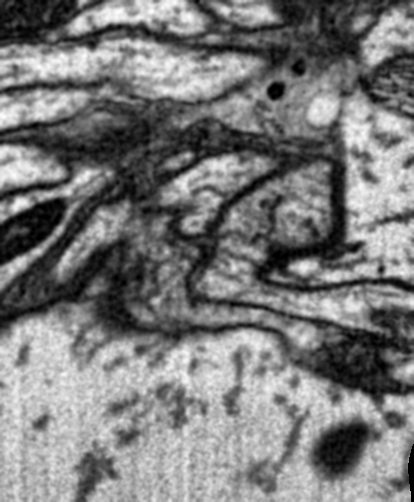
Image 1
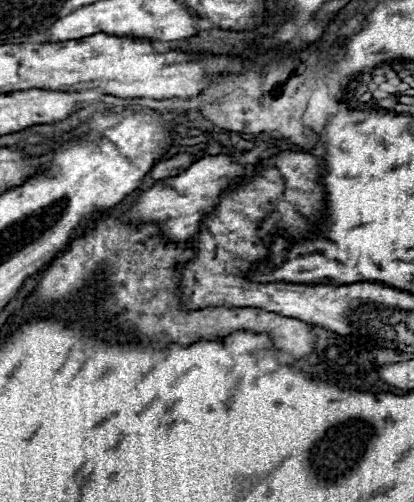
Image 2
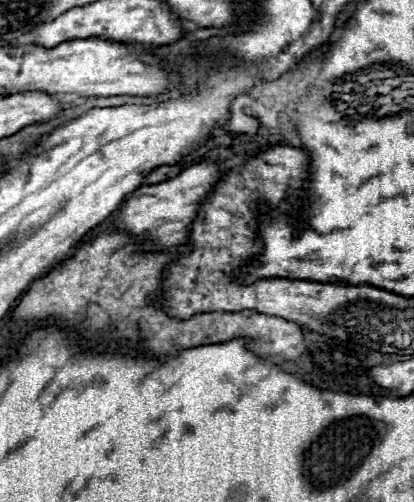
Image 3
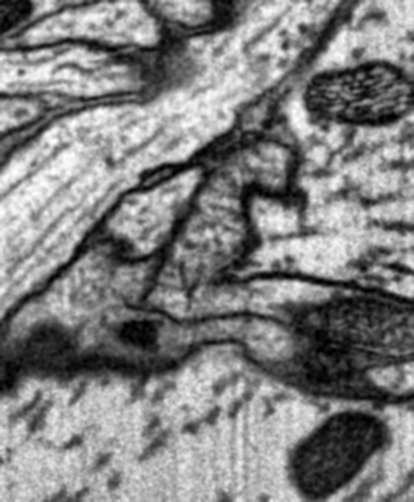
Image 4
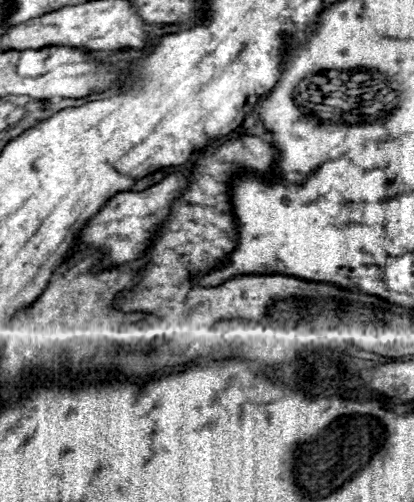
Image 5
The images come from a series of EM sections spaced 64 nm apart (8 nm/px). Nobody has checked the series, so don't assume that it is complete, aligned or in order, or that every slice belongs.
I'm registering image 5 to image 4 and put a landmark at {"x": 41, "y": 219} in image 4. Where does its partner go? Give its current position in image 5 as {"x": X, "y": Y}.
{"x": 36, "y": 219}

